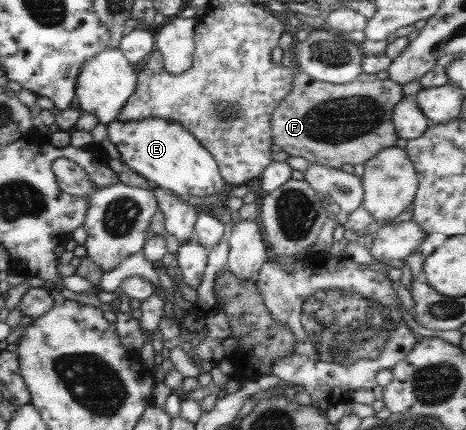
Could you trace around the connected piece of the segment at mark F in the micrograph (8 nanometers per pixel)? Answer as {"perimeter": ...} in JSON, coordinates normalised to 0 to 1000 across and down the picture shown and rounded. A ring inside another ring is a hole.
{"perimeter":[[[637,160],[620,216],[605,226],[579,272],[579,326],[624,365],[650,365],[663,381],[727,393],[736,379],[779,379],[815,347],[845,337],[850,316],[839,286],[839,256],[867,223],[861,200],[835,181],[811,184],[805,172],[770,167],[745,193],[710,193],[665,181]]]}

